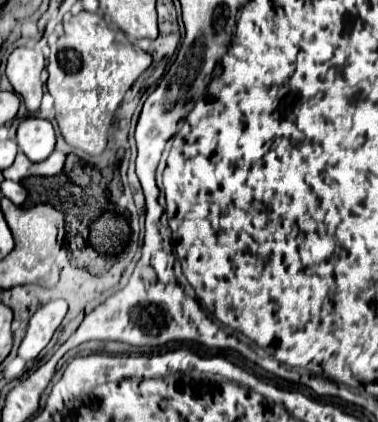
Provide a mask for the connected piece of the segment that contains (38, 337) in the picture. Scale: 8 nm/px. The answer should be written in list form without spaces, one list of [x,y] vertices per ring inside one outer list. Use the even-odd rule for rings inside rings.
[[[56,299],[50,301],[46,305],[42,305],[28,323],[28,331],[18,347],[18,357],[30,361],[36,359],[36,355],[48,345],[48,341],[52,339],[54,331],[58,329],[62,317],[66,315],[66,301]]]

